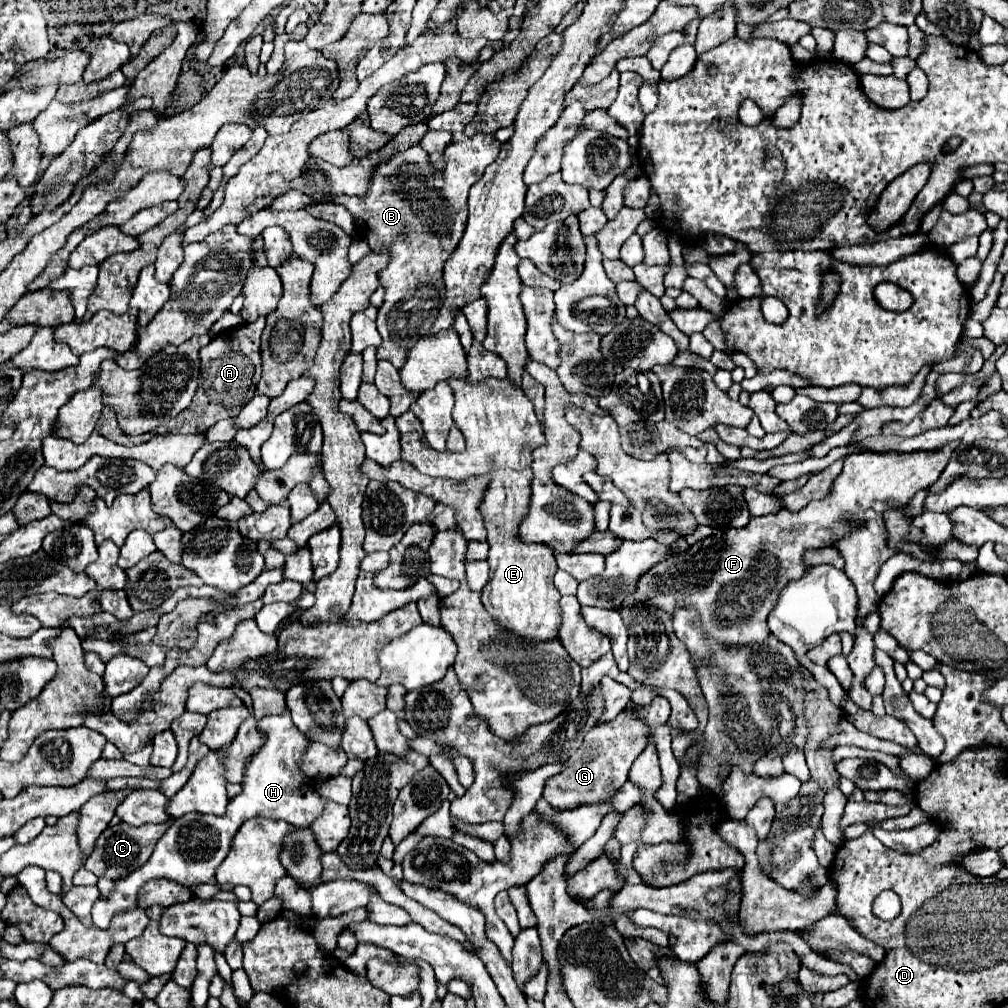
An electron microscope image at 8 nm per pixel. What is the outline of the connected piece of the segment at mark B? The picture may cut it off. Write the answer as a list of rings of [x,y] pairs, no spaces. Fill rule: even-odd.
[[[459,101],[453,109],[443,111],[435,115],[433,119],[429,119],[430,130],[447,131],[455,139],[453,145],[445,149],[445,161],[447,161],[445,171],[433,169],[433,165],[429,163],[429,155],[421,147],[411,147],[407,151],[397,153],[393,159],[389,159],[387,163],[375,169],[375,175],[369,185],[371,191],[363,199],[359,197],[337,197],[335,199],[335,203],[351,211],[355,225],[361,229],[369,247],[375,253],[387,251],[391,257],[389,267],[379,273],[381,287],[385,289],[385,301],[377,315],[377,331],[383,337],[383,343],[377,349],[377,359],[387,359],[397,369],[403,367],[407,349],[411,349],[411,345],[415,345],[419,337],[425,337],[429,333],[439,313],[439,307],[443,301],[443,263],[447,261],[447,257],[451,257],[451,253],[457,249],[463,237],[463,231],[467,225],[467,193],[471,185],[479,181],[479,177],[485,173],[485,167],[491,165],[491,161],[495,161],[501,149],[501,143],[497,141],[495,135],[485,135],[485,133],[473,135],[473,137],[463,135],[463,127],[473,119],[475,109],[477,109],[475,103]]]

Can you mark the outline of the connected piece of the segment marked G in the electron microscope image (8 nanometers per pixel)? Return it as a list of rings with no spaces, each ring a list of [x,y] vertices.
[[[623,711],[615,721],[607,725],[597,725],[591,729],[583,741],[583,745],[565,761],[563,771],[547,779],[542,793],[555,809],[571,809],[583,803],[593,803],[601,799],[609,799],[615,795],[627,779],[627,773],[633,761],[647,745],[647,725],[639,721],[639,717],[631,717],[631,713]]]

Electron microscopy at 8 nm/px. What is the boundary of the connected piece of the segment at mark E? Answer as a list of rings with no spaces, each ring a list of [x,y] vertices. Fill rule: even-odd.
[[[449,379],[447,383],[455,393],[457,407],[465,407],[465,451],[437,452],[423,445],[424,431],[421,421],[415,417],[413,411],[407,411],[397,417],[403,459],[417,467],[421,473],[439,479],[465,481],[467,477],[491,473],[487,493],[481,501],[481,515],[485,519],[487,541],[491,545],[487,557],[491,573],[489,583],[483,587],[483,605],[505,629],[537,643],[549,641],[557,637],[561,617],[561,595],[553,585],[553,575],[557,571],[555,555],[547,545],[523,543],[517,533],[523,517],[527,517],[527,505],[531,499],[531,453],[535,451],[535,447],[545,443],[545,435],[535,417],[533,403],[525,397],[521,389],[515,389],[507,379],[487,379],[477,385],[469,385],[465,379]]]

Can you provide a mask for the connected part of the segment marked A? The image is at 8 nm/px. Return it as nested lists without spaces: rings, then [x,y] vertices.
[[[259,317],[253,323],[239,325],[239,329],[233,329],[225,337],[213,337],[211,343],[201,349],[201,353],[199,353],[199,359],[201,359],[199,377],[201,379],[199,379],[199,387],[195,393],[195,401],[183,413],[179,413],[179,417],[171,419],[167,425],[163,425],[151,433],[139,435],[139,437],[129,437],[119,431],[115,411],[111,407],[105,407],[95,429],[113,443],[139,445],[139,443],[149,441],[153,435],[203,433],[209,427],[213,427],[217,421],[233,417],[233,413],[239,413],[241,407],[247,405],[255,397],[255,387],[261,379],[261,341],[259,341],[259,337],[261,337],[263,327],[265,327],[265,317]]]

